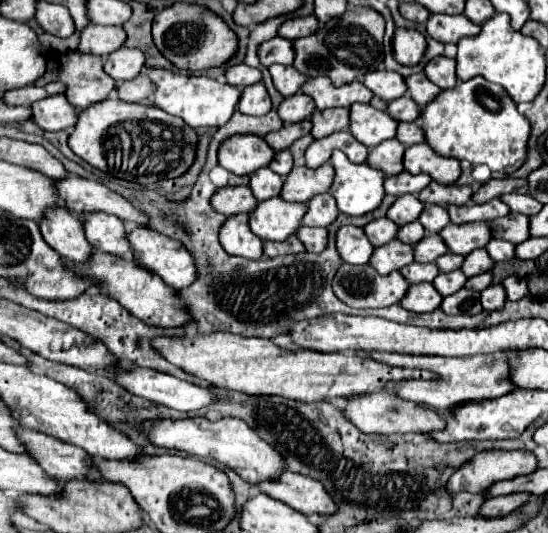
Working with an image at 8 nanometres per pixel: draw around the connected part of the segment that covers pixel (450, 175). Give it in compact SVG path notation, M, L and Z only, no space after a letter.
M419 144L405 150L405 170L411 174L425 172L439 184L455 184L461 176L459 160L437 154L429 144Z

